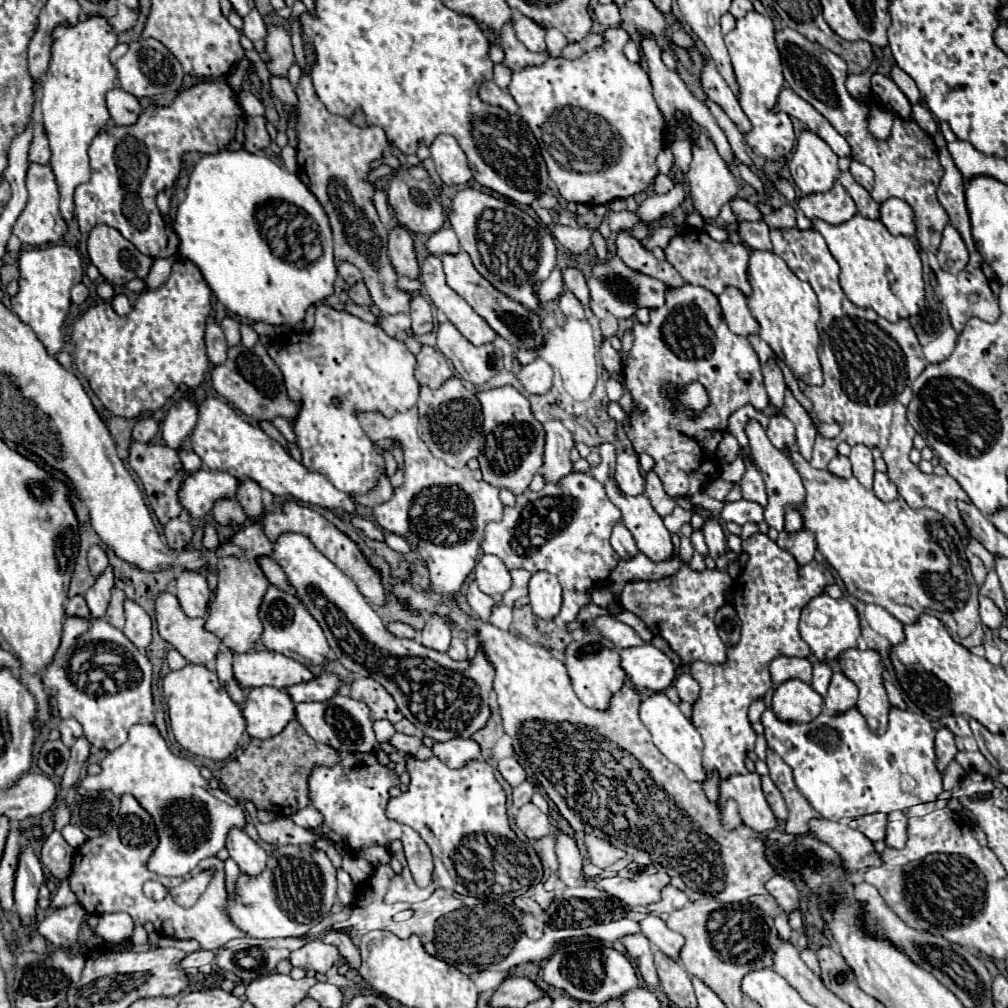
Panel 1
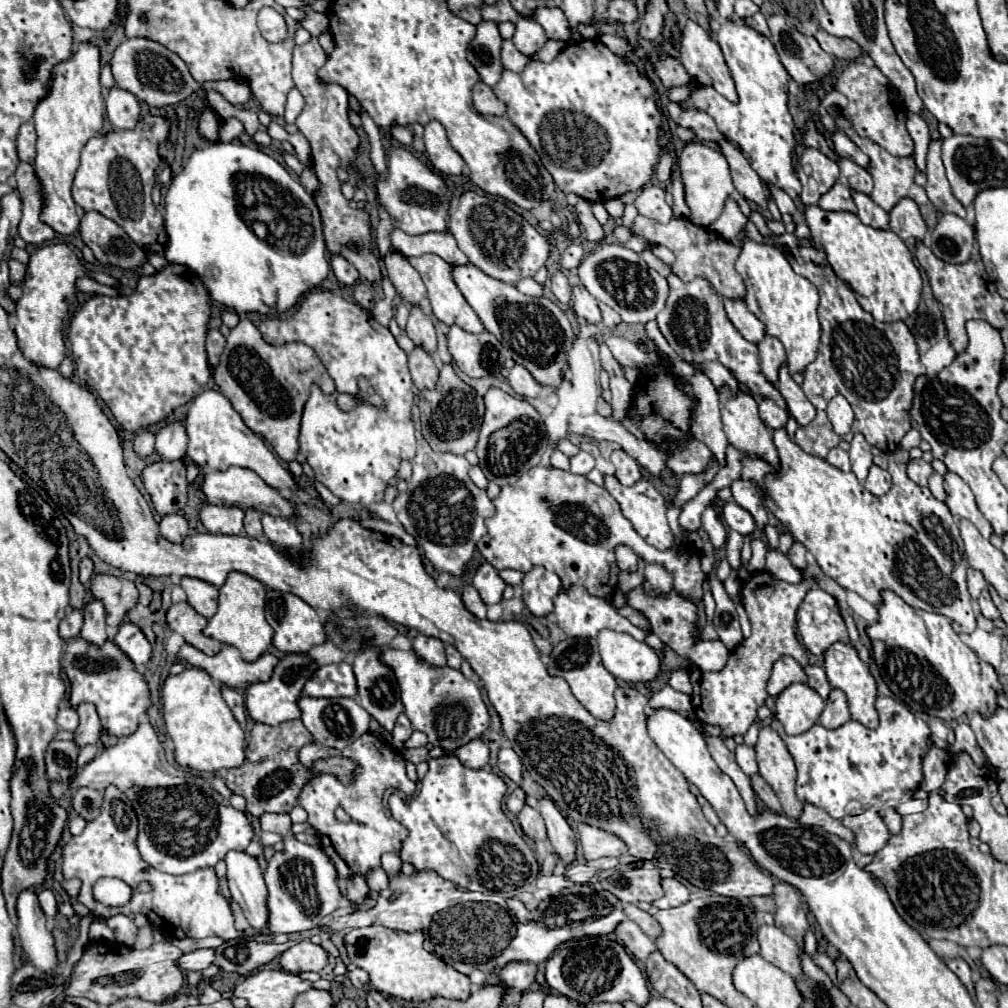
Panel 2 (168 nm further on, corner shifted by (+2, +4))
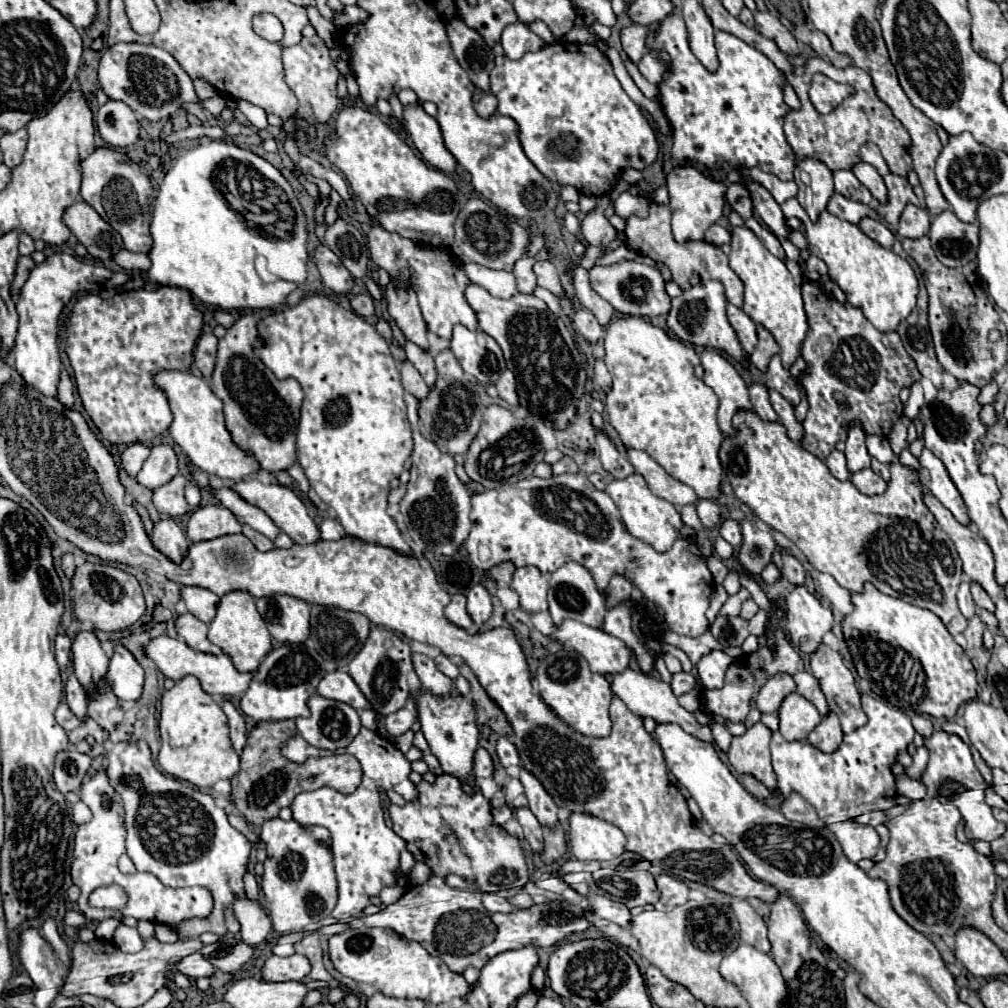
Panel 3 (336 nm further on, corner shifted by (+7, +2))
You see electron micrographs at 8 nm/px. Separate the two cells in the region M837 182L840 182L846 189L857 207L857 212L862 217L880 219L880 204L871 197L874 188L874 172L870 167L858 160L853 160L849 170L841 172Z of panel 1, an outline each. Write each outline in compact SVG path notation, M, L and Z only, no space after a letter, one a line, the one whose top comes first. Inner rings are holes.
M853 160L850 163L849 172L855 183L859 183L859 186L864 187L866 191L872 192L874 188L874 172L870 167L858 160Z
M849 170L841 172L837 182L840 182L842 187L846 189L846 192L848 192L848 195L853 199L857 207L857 212L862 217L866 217L866 219L880 219L880 204L874 201L874 198L871 197L871 192L859 186L859 183L855 183Z

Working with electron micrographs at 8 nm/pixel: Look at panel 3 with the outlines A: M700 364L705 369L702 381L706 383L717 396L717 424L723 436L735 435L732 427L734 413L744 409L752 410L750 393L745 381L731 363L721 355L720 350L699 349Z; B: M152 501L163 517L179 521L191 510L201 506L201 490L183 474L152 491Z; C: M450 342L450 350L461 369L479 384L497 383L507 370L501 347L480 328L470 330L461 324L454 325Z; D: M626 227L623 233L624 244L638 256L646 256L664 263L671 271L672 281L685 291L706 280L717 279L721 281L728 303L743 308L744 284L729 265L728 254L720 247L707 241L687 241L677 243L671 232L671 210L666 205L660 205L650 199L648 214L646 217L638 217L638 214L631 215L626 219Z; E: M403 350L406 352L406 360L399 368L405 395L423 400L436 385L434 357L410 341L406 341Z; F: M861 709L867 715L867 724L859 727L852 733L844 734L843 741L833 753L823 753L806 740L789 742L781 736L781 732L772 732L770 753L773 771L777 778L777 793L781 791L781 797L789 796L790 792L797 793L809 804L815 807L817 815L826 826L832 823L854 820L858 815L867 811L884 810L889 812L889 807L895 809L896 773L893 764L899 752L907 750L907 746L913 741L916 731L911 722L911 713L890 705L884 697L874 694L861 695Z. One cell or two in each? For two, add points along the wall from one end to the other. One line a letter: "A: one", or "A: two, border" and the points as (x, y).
A: one
B: two, border (190, 480), (184, 486), (183, 494), (186, 503), (191, 509)
C: one
D: one
E: two, border (406, 360), (414, 366), (430, 389)
F: one

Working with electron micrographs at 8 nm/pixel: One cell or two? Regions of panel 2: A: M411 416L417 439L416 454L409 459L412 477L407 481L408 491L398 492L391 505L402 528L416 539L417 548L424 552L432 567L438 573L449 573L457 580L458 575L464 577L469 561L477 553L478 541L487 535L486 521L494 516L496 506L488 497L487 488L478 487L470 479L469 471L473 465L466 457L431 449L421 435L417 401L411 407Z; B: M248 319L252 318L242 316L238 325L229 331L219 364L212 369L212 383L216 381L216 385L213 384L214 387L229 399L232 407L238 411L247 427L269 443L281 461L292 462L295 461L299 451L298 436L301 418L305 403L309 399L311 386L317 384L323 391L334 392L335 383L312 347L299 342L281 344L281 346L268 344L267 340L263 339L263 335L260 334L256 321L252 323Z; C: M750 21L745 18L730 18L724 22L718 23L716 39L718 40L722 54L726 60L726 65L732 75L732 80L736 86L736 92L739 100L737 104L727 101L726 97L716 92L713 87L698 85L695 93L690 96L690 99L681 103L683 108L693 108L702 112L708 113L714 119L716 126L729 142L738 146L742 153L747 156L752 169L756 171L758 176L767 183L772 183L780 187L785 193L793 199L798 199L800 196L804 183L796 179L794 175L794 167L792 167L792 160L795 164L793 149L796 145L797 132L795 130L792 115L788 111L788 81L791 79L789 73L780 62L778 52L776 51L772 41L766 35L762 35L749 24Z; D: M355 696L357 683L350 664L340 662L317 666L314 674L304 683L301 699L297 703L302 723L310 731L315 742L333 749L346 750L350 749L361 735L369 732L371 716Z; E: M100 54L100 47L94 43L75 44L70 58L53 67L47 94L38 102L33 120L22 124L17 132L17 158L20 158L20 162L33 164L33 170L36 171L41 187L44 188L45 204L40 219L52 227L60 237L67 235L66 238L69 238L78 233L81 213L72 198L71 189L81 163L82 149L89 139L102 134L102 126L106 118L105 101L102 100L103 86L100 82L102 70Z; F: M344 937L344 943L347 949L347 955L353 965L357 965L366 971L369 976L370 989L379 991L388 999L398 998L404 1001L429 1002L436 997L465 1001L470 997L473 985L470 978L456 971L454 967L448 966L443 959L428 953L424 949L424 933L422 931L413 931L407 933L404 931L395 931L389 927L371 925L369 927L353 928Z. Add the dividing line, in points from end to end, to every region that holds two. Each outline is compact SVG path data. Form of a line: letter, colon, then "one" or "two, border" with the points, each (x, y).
A: one
B: one
C: one
D: two, border (301, 696), (352, 696), (354, 698)
E: two, border (32, 121), (36, 133), (36, 154), (32, 161), (33, 163)
F: one

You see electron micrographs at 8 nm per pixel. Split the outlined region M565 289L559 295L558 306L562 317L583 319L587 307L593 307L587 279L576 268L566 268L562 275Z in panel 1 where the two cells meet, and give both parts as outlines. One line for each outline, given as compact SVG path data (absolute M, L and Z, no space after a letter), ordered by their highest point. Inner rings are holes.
M566 268L562 275L564 286L568 288L574 296L577 297L578 302L582 303L584 308L593 307L589 289L587 286L587 279L576 268Z
M568 288L563 289L563 293L559 295L558 306L560 306L562 317L583 319L586 316L584 306L578 302L577 297Z

